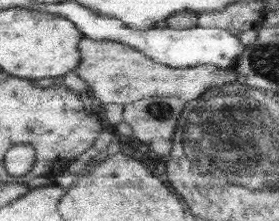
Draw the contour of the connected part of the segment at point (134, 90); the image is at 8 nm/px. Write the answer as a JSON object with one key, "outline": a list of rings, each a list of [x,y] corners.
{"outline":[[[86,38],[81,43],[82,65],[77,69],[93,90],[94,95],[103,103],[127,104],[153,96],[179,97],[187,103],[199,99],[210,89],[227,83],[237,83],[239,73],[235,69],[219,69],[215,65],[175,68],[154,61],[145,52],[119,41],[96,41]]]}

